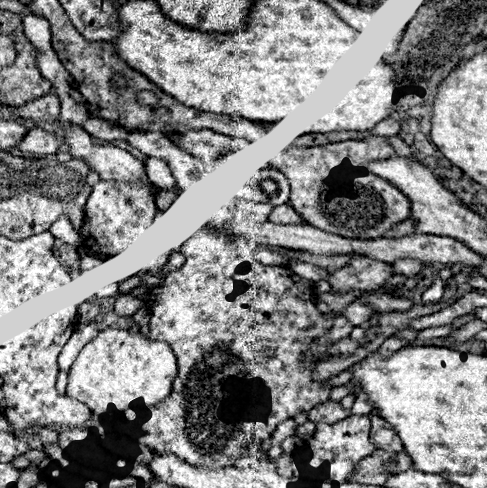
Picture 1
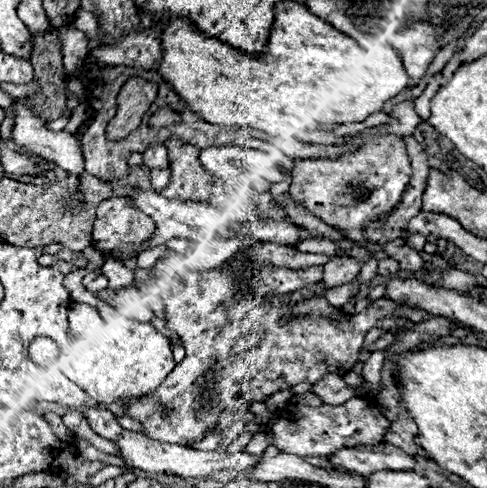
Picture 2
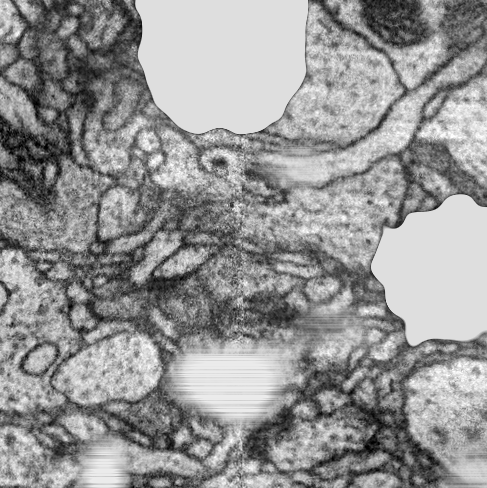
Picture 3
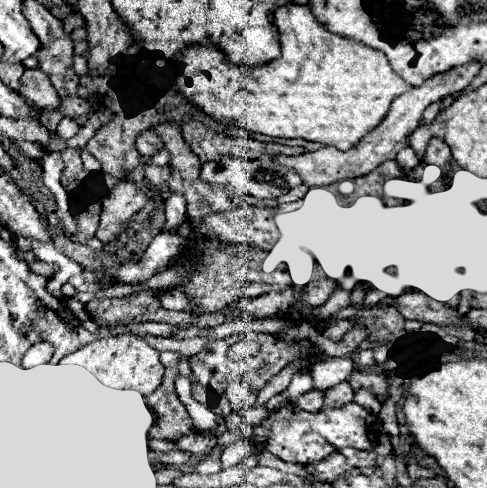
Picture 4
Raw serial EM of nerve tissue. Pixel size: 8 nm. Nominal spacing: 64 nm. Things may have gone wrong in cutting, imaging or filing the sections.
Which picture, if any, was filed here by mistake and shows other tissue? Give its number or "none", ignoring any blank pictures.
none

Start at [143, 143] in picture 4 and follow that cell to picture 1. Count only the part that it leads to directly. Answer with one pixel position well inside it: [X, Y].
[236, 324]

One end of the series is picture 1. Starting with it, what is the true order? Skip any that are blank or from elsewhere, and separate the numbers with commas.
1, 2, 3, 4

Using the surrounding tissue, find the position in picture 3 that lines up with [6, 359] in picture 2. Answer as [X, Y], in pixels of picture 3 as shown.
[4, 366]

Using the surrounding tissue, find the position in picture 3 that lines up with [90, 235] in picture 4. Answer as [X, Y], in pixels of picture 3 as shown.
[91, 239]

